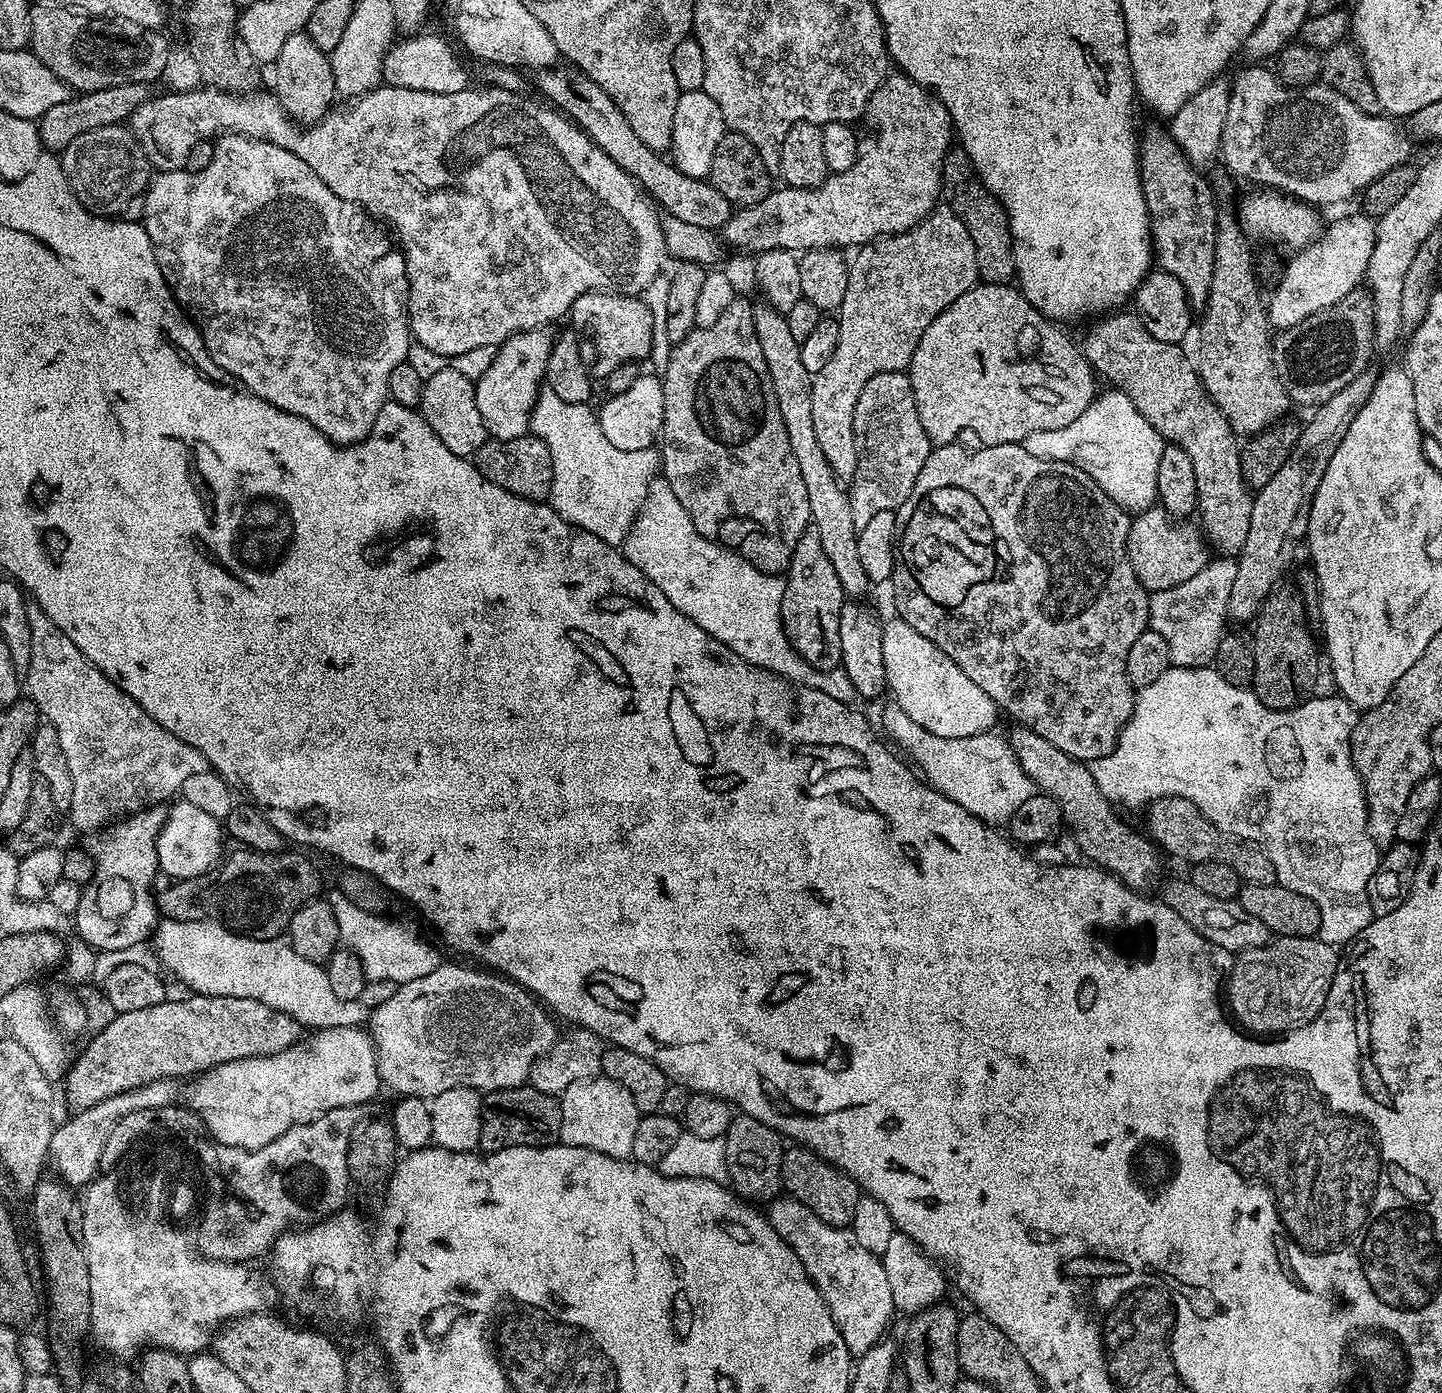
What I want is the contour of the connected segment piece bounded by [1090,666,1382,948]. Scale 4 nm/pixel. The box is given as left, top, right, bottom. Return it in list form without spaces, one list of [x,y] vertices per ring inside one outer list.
[[[1173,666],[1168,668],[1166,674],[1159,676],[1155,682],[1150,682],[1150,686],[1137,691],[1134,710],[1130,714],[1126,726],[1121,730],[1114,750],[1110,754],[1106,754],[1106,758],[1091,761],[1090,767],[1094,774],[1094,782],[1098,782],[1098,790],[1102,790],[1102,794],[1107,800],[1112,801],[1113,805],[1125,804],[1128,808],[1141,807],[1140,809],[1143,809],[1154,800],[1161,800],[1167,796],[1181,796],[1194,802],[1194,806],[1198,806],[1198,810],[1202,810],[1202,814],[1216,825],[1219,832],[1263,848],[1268,853],[1270,862],[1274,862],[1276,883],[1286,886],[1286,890],[1294,890],[1297,894],[1306,894],[1306,898],[1310,898],[1310,902],[1314,902],[1314,906],[1318,906],[1320,911],[1318,938],[1328,945],[1338,948],[1341,947],[1340,944],[1346,943],[1345,945],[1347,945],[1355,941],[1374,918],[1368,897],[1368,887],[1370,878],[1374,878],[1374,870],[1378,870],[1382,852],[1376,847],[1374,838],[1370,838],[1368,833],[1368,799],[1364,797],[1364,784],[1352,761],[1352,732],[1356,728],[1358,712],[1343,696],[1331,695],[1317,695],[1311,700],[1305,700],[1299,708],[1273,710],[1267,708],[1256,697],[1256,693],[1251,687],[1230,686],[1230,682],[1226,682],[1226,678],[1222,678],[1222,674],[1215,667],[1178,668]]]

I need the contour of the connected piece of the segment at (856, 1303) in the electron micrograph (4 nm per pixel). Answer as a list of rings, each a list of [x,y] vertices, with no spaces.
[[[787,1194],[773,1199],[767,1208],[768,1225],[798,1254],[798,1262],[802,1262],[806,1274],[822,1294],[848,1353],[853,1358],[866,1354],[870,1346],[885,1339],[884,1331],[896,1312],[883,1259],[865,1250],[848,1228],[835,1228],[822,1222],[818,1214],[806,1210],[802,1202]]]

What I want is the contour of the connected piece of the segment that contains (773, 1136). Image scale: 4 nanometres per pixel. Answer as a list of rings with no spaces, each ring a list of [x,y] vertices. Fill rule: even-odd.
[[[736,1114],[730,1122],[730,1130],[722,1139],[726,1146],[728,1179],[735,1195],[748,1202],[768,1202],[781,1195],[780,1167],[785,1145],[779,1132],[758,1122],[752,1116]]]

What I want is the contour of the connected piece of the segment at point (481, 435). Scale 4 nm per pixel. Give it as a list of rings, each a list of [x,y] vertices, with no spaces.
[[[450,366],[438,369],[432,377],[429,375],[425,379],[418,411],[430,430],[438,434],[442,446],[450,450],[450,454],[465,458],[475,457],[476,451],[490,439],[486,422],[482,422],[482,414],[478,414],[474,381],[466,378],[466,374],[458,374],[458,370]]]

